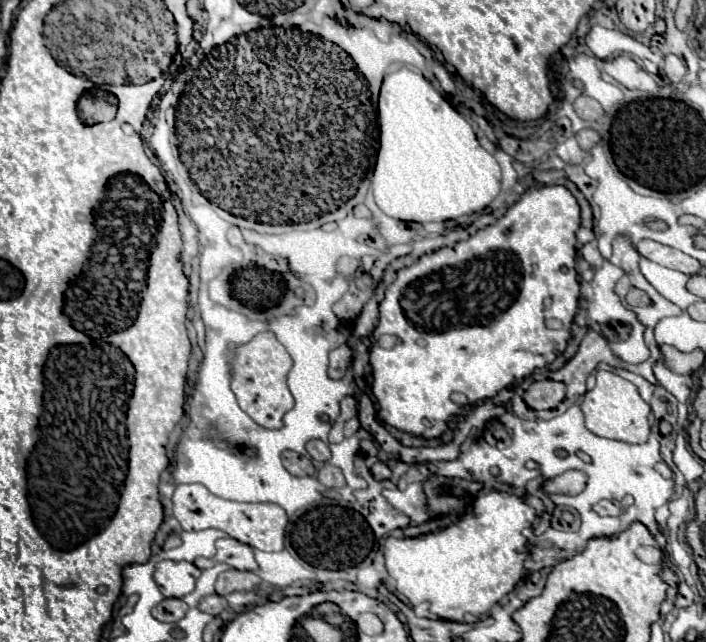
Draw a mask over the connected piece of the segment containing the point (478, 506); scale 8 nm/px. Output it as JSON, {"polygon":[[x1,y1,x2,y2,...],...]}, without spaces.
{"polygon":[[490,489,484,495,476,495,456,523,418,535,418,537,388,537,386,539,386,569,396,583,396,589,408,597,412,605,428,603,428,611,438,619,466,621,486,613,498,603,514,585,522,579,524,561,530,557,528,539,522,535,526,527,532,527,536,511,526,497,514,491]]}

